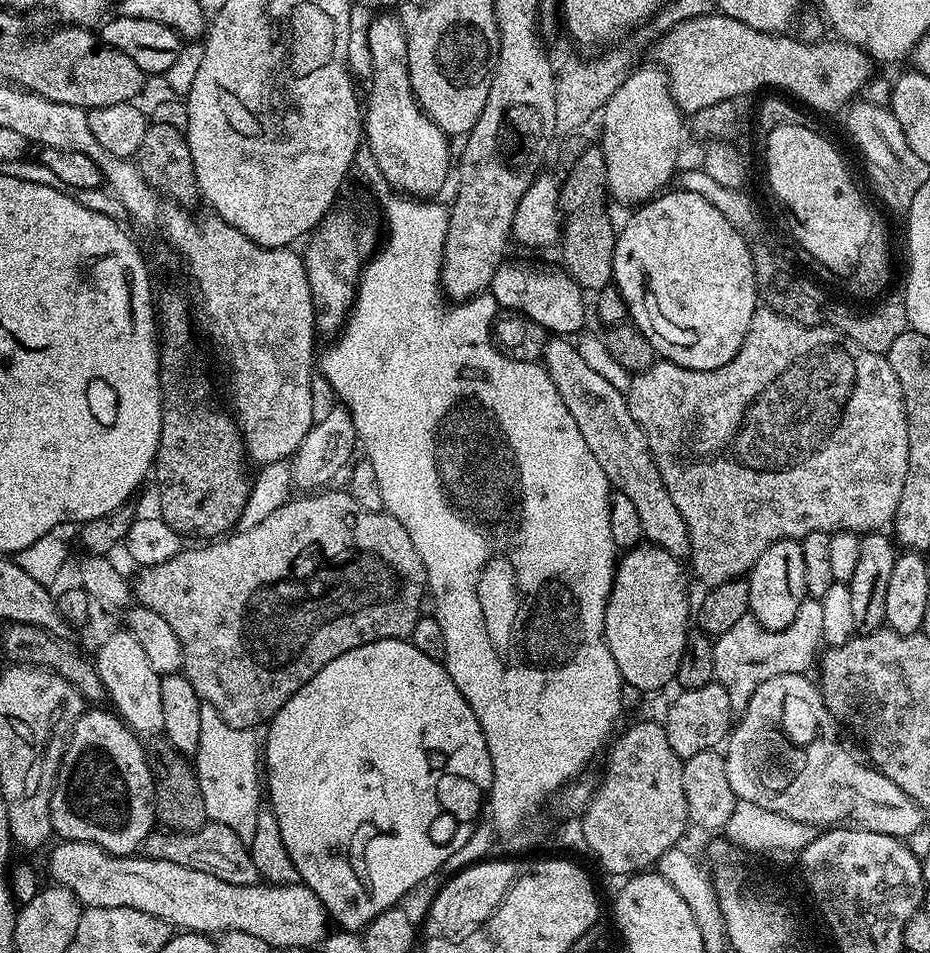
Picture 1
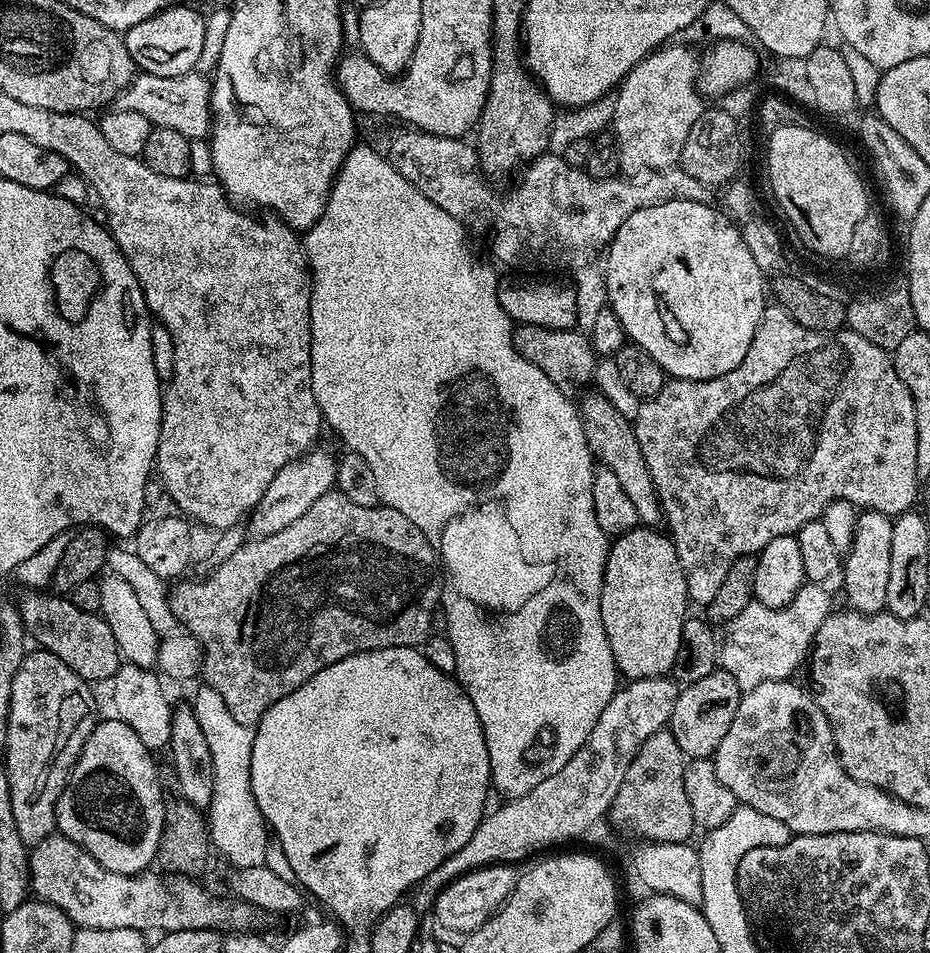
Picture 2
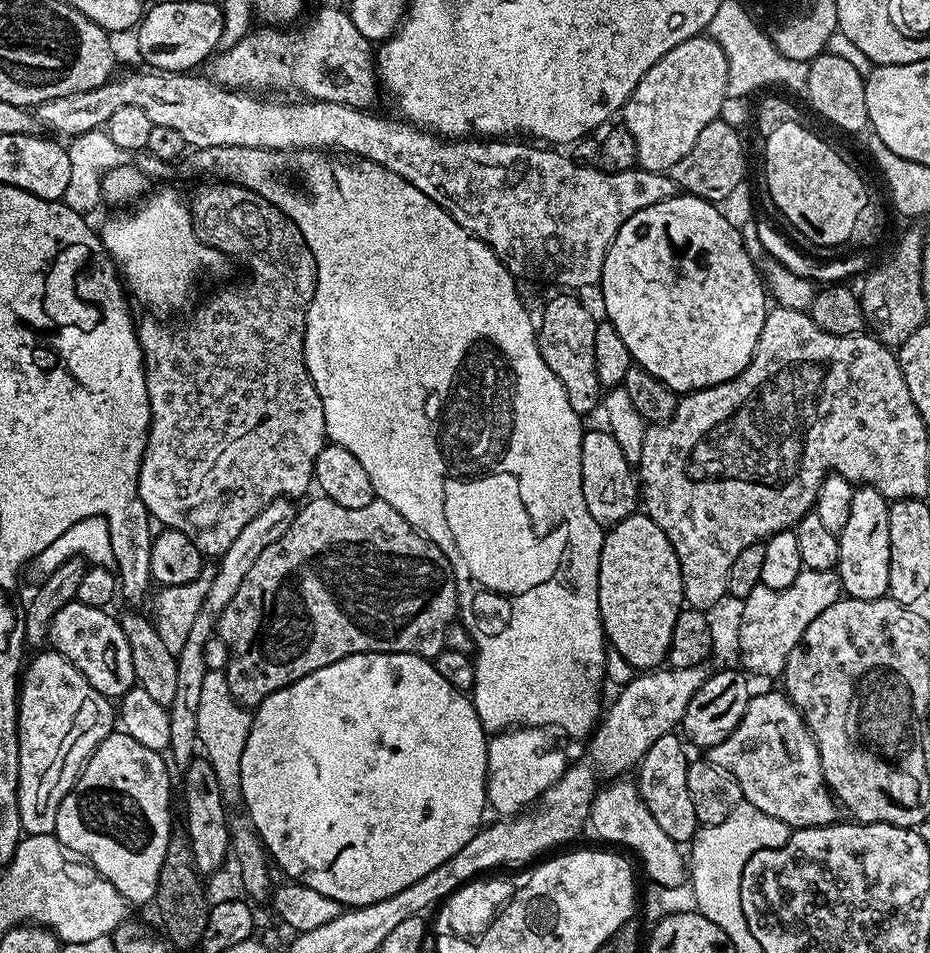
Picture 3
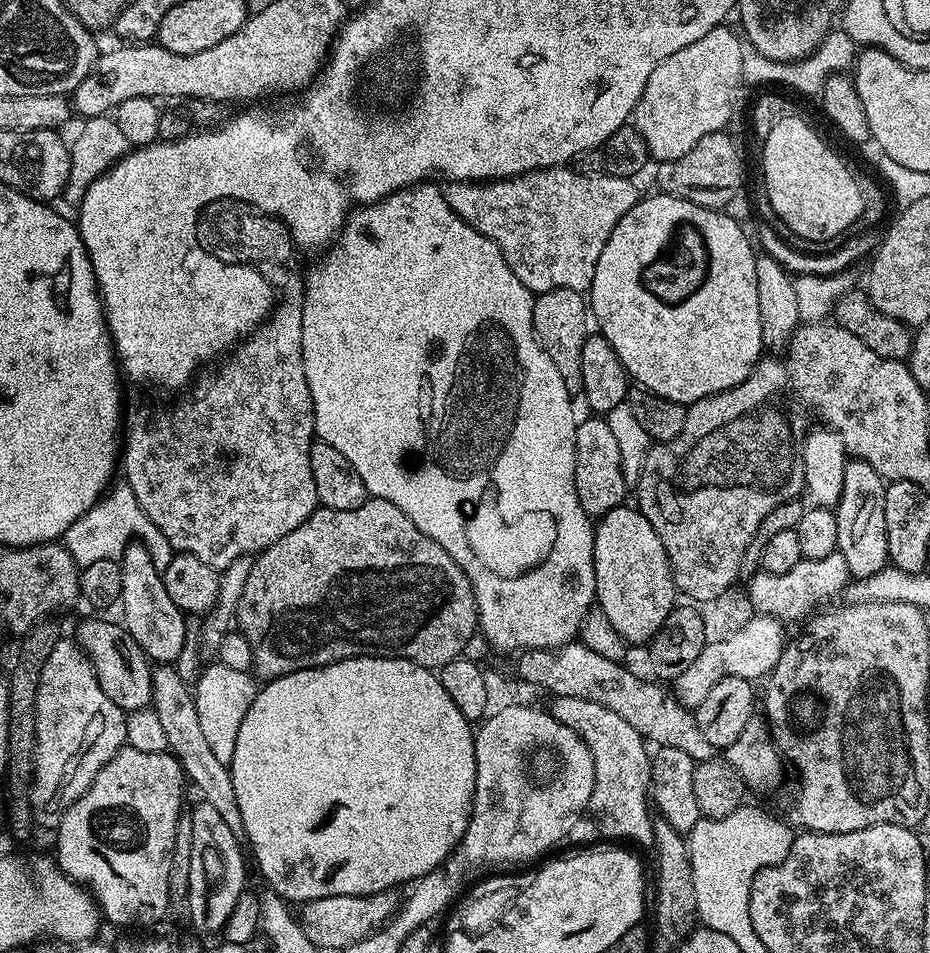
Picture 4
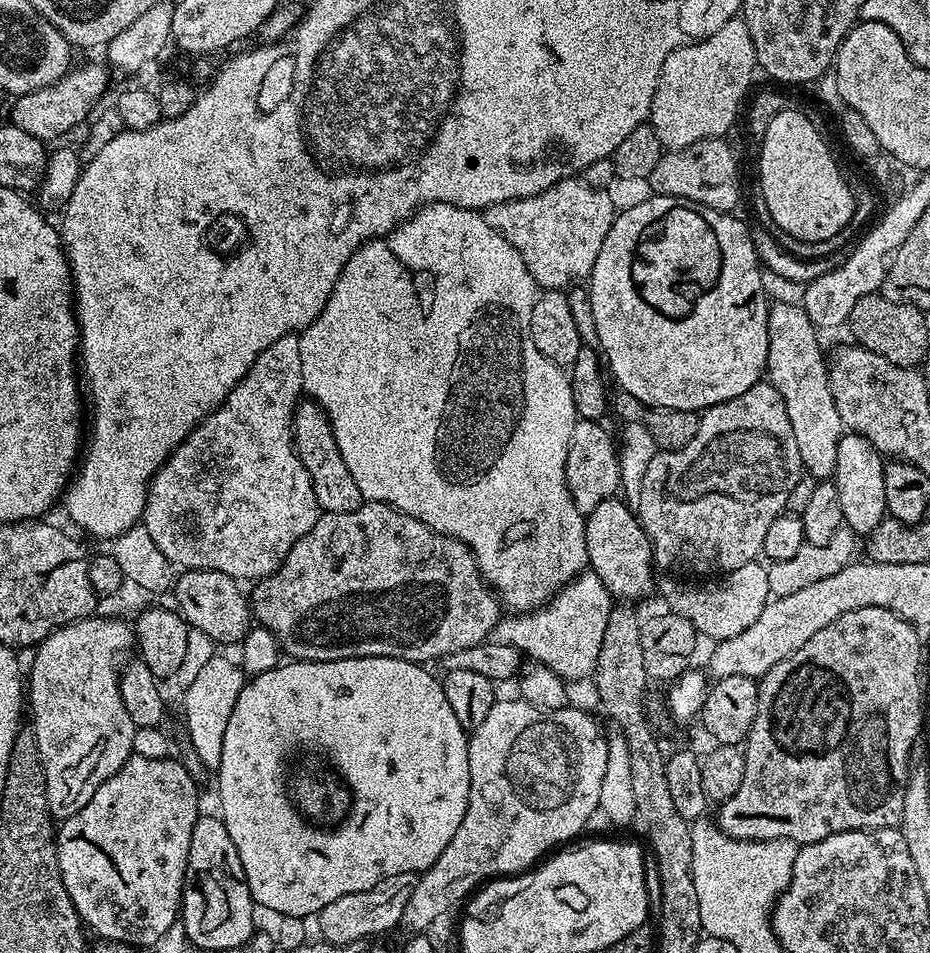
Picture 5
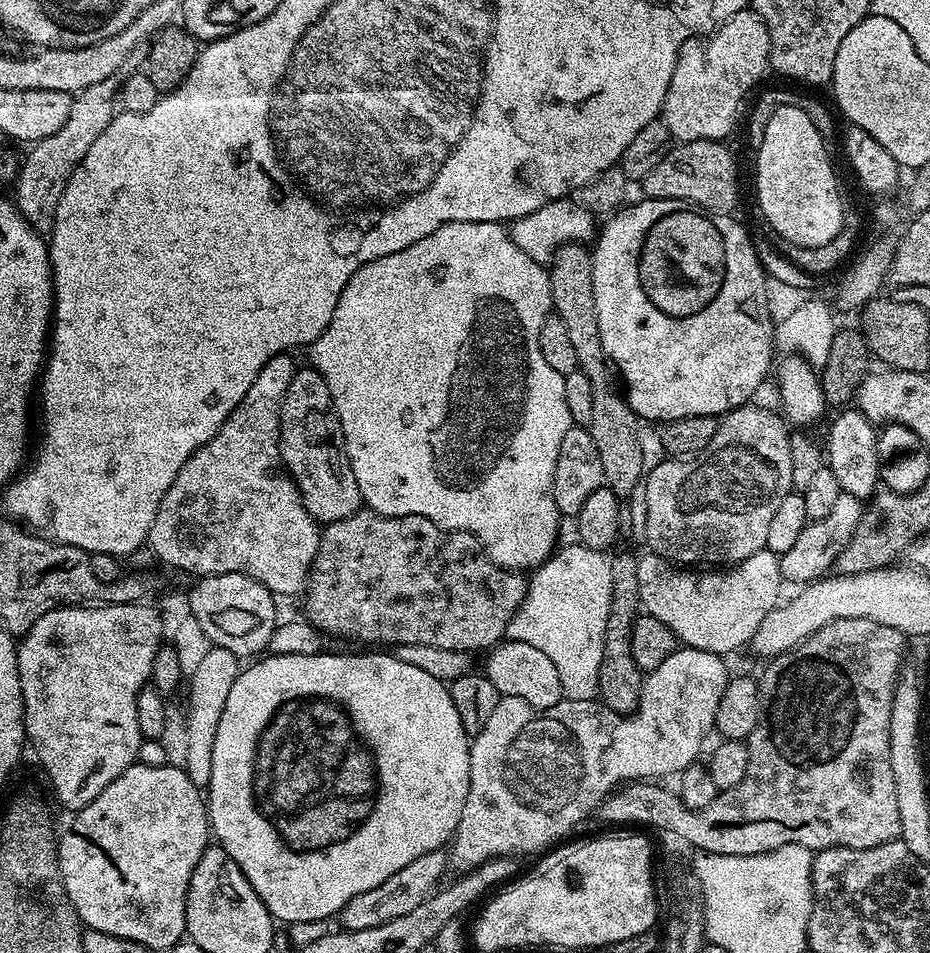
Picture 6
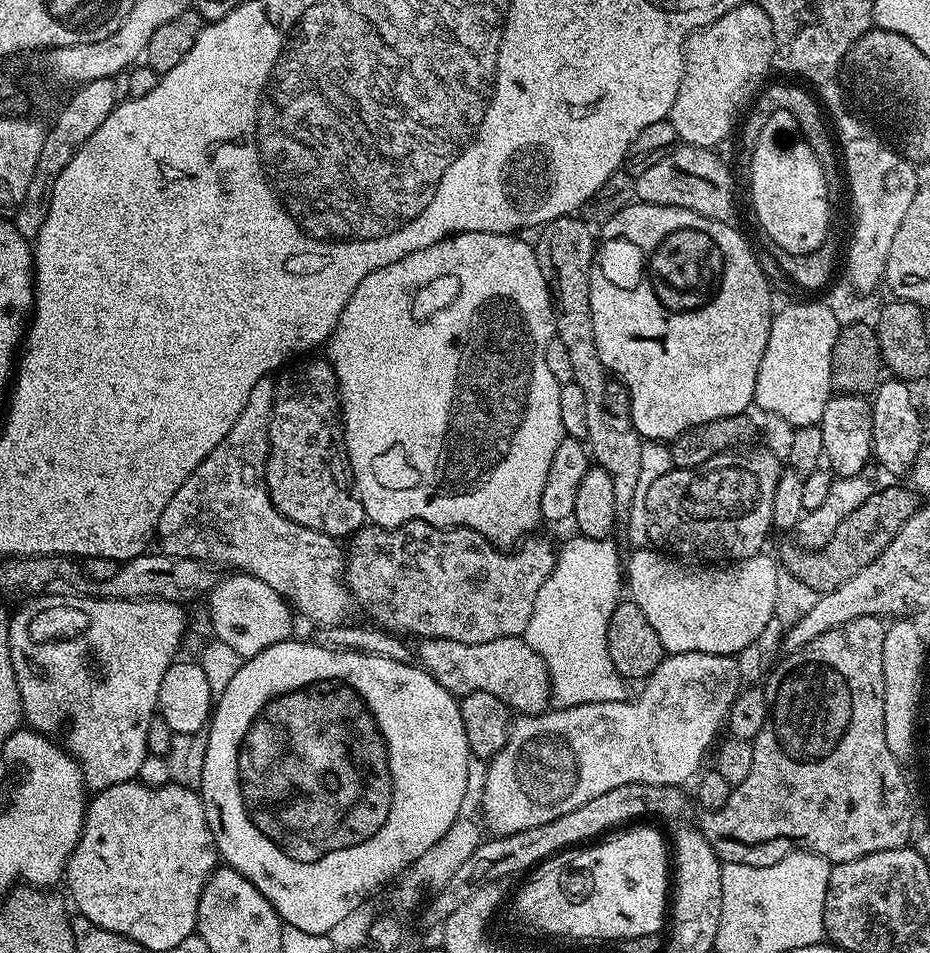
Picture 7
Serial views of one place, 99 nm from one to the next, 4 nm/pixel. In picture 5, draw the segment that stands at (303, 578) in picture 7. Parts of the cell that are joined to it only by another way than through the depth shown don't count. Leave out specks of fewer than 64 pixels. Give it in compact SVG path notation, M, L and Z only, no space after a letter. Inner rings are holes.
M289 334L278 338L278 342L274 342L274 346L266 346L266 350L262 350L262 354L258 354L254 366L250 366L250 370L242 378L242 382L238 382L238 386L234 386L234 390L230 390L230 394L225 400L169 454L168 460L152 476L152 481L148 483L148 497L144 507L142 525L149 531L150 537L154 540L155 545L162 550L162 554L177 569L218 570L222 574L232 576L238 582L265 580L270 574L274 574L274 570L278 570L278 566L282 566L282 562L286 558L286 554L290 554L294 542L298 542L298 538L302 538L302 534L306 534L306 530L310 530L310 526L314 526L322 509L314 498L314 486L310 482L310 474L306 474L306 466L302 466L292 443L292 416L296 413L296 405L302 399L303 386L299 335Z

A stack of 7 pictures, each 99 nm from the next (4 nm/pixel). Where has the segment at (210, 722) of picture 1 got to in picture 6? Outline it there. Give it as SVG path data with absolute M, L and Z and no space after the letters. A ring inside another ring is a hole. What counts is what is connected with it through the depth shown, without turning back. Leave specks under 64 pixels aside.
M213 646L187 681L188 706L186 705L185 726L190 750L187 751L187 761L183 769L190 782L194 782L194 786L201 790L207 789L210 782L210 770L214 763L214 734L218 734L218 722L222 719L226 697L229 696L236 679L240 677L241 671L241 657L236 656L229 648Z

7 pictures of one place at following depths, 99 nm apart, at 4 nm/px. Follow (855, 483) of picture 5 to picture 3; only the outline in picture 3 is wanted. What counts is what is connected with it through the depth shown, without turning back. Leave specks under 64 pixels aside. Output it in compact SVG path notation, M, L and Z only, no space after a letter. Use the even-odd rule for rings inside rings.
M876 488L855 489L850 518L839 533L840 563L838 575L841 589L847 595L863 600L879 600L888 596L890 578L890 504Z

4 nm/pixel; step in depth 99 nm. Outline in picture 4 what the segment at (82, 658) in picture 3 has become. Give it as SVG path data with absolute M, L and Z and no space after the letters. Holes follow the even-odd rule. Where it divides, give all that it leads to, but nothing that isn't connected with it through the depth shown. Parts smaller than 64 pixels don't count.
M99 618L84 620L76 628L75 643L79 644L88 656L98 678L98 686L102 686L106 698L114 702L126 714L149 707L152 703L152 671L144 657L145 649L119 624L111 624Z

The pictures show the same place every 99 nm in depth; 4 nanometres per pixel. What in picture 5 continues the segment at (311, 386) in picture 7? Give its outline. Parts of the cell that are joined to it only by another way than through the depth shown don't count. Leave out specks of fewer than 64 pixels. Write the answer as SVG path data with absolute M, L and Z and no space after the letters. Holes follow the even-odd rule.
M311 398L301 399L300 403L296 405L296 413L292 416L292 443L302 466L306 466L306 474L310 474L310 482L314 486L314 498L323 511L349 512L358 510L358 506L365 503L362 490L358 490L358 482L354 482L350 470L346 466L342 449L338 446L338 442L334 442L334 434L328 416L324 409Z

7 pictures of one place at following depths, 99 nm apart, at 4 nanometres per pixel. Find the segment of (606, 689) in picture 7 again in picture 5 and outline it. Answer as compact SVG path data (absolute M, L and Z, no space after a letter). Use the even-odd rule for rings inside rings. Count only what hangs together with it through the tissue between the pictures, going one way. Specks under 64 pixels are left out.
M590 570L580 573L565 588L535 612L505 615L494 626L500 645L516 647L530 660L543 664L565 682L584 680L593 675L598 662L598 650L602 650L602 634L606 631L606 618L614 598L606 590L602 578Z

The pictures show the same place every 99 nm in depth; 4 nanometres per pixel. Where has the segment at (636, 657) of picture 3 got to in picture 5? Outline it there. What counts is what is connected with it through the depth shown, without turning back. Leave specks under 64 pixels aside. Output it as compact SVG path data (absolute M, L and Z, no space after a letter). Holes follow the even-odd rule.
M613 498L601 504L587 516L584 521L586 534L586 554L588 568L606 586L610 595L620 602L644 600L658 584L652 559L652 543L646 530L640 524L640 518L631 512L623 499ZM653 572L653 573L652 573Z

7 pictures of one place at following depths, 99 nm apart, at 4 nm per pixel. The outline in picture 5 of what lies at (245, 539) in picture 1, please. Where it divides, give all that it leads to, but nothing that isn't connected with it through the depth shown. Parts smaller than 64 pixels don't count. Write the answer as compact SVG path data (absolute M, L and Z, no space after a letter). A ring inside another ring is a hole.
M369 500L358 506L358 510L349 512L321 511L319 518L294 542L290 554L265 580L255 581L253 592L250 592L250 612L255 623L265 628L274 636L279 644L281 653L293 661L313 660L314 662L326 662L327 660L345 660L346 658L398 658L411 664L427 665L427 660L443 661L450 654L457 654L460 650L469 650L472 646L478 646L484 642L490 630L502 619L502 604L495 591L480 572L476 556L462 541L452 536L444 536L435 532L426 522L418 522L410 514L398 510L389 504L383 504L377 500Z

